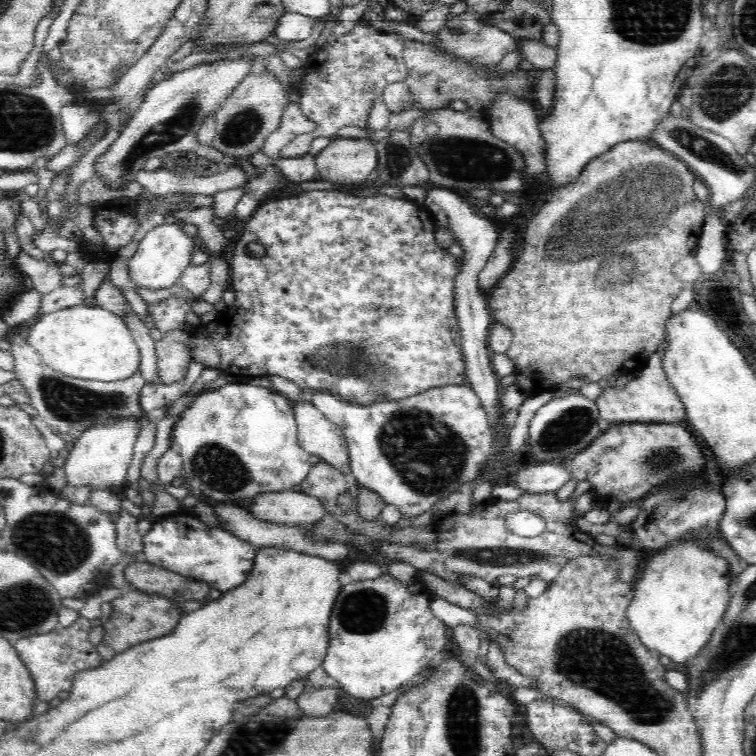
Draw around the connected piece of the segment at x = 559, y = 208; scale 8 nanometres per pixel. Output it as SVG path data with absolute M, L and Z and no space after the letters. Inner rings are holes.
M629 140L616 144L615 147L610 148L604 152L603 155L597 156L594 160L591 160L587 164L587 167L583 170L583 175L580 176L580 179L575 184L572 184L571 187L565 187L563 191L556 192L555 196L552 196L552 200L549 200L548 204L544 204L543 208L540 208L540 211L532 218L532 221L528 222L524 230L526 231L526 236L523 236L523 249L520 253L517 254L511 269L502 277L502 280L499 280L498 286L494 287L492 296L488 300L489 311L491 312L492 318L496 320L496 323L504 324L512 331L513 339L512 346L505 352L506 356L513 362L514 365L514 376L518 378L515 380L515 384L520 386L521 393L524 395L527 394L542 394L542 392L554 392L558 384L568 383L572 380L572 376L576 374L584 374L586 372L586 378L582 378L584 382L598 382L602 380L604 376L620 376L620 374L626 374L626 372L640 372L644 370L644 364L648 364L650 356L658 350L660 343L665 340L665 320L671 314L672 302L678 298L678 294L684 287L684 283L681 280L678 280L676 276L673 275L672 267L676 266L677 262L682 260L683 256L692 255L699 248L700 244L700 234L703 224L707 215L704 214L704 206L702 202L699 202L698 198L695 196L693 190L693 184L696 184L696 179L698 176L689 168L689 166L683 161L680 160L676 155L671 152L665 151L658 146L646 142L644 140Z

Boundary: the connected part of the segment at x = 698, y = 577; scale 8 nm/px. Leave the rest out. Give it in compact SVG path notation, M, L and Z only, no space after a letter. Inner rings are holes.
M692 540L670 542L662 552L648 554L644 570L640 572L634 584L634 598L631 598L626 609L629 623L646 648L660 652L661 656L672 659L677 665L687 665L708 642L726 612L734 580L735 574L731 572L730 561L720 556L706 542Z

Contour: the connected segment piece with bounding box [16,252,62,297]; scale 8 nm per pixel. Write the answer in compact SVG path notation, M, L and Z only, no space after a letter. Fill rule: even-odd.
M20 252L17 257L17 270L24 271L30 275L32 288L35 288L43 297L51 293L55 288L62 286L62 273L60 273L60 262L36 261Z

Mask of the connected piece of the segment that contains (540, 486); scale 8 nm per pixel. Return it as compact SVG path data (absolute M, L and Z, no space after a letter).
M521 463L520 470L514 474L512 484L526 494L555 493L569 481L569 472L560 464Z

